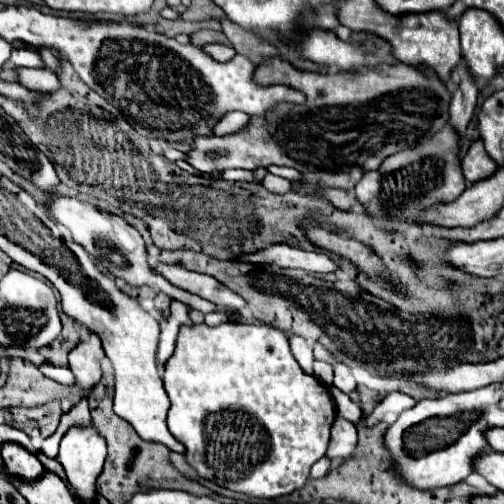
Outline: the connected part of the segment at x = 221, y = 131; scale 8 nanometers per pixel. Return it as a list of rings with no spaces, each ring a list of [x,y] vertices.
[[[232,111],[232,113],[228,113],[220,119],[220,123],[214,127],[214,133],[220,135],[220,137],[222,135],[232,135],[232,133],[242,131],[244,127],[248,127],[248,123],[250,123],[250,117],[246,113]]]

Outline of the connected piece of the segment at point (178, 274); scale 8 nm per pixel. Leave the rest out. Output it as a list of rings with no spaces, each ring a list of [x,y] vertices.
[[[156,265],[156,271],[160,271],[172,285],[186,289],[194,295],[200,295],[202,299],[212,301],[218,307],[228,307],[234,311],[244,311],[248,307],[248,303],[244,303],[244,299],[240,299],[240,295],[236,295],[232,289],[224,287],[220,281],[212,279],[210,275],[204,273],[194,273],[194,271],[186,271],[180,265]]]

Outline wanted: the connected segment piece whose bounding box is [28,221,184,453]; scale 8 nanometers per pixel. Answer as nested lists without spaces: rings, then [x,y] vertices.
[[[52,221],[52,243],[58,243],[58,241],[64,243],[62,247],[64,253],[58,253],[52,249],[52,259],[34,261],[28,265],[28,269],[42,273],[60,291],[62,311],[66,315],[84,323],[92,333],[100,335],[104,353],[114,367],[116,415],[128,421],[144,441],[162,443],[176,453],[184,453],[184,445],[170,435],[166,425],[166,413],[168,413],[170,401],[164,391],[162,379],[158,375],[158,365],[156,365],[160,323],[150,313],[146,313],[136,299],[122,293],[112,279],[100,273],[94,261],[90,259],[90,255],[80,245],[76,245],[70,239],[66,243],[58,225]]]

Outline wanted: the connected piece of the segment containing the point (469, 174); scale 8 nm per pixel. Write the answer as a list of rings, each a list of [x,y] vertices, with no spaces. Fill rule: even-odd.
[[[476,139],[468,153],[462,159],[462,169],[464,169],[464,177],[470,183],[488,179],[490,175],[496,173],[496,163],[492,163],[492,159],[488,159],[488,153],[484,151],[484,143],[482,139]]]

